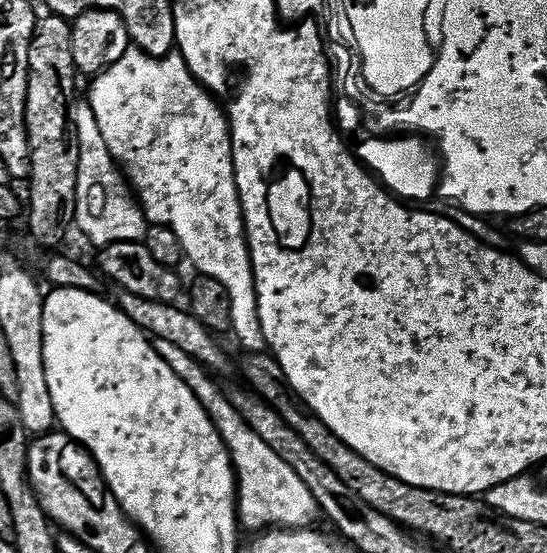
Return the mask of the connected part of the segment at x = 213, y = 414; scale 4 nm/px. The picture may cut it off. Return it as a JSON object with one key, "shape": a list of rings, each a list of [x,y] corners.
{"shape":[[[156,337],[152,344],[164,363],[168,363],[168,367],[172,367],[172,371],[184,379],[222,437],[236,474],[236,512],[239,518],[243,522],[251,521],[257,527],[266,527],[271,523],[278,527],[298,527],[309,522],[306,520],[316,513],[316,506],[308,487],[304,487],[300,475],[296,475],[292,467],[288,467],[288,463],[284,463],[284,459],[280,459],[276,451],[272,451],[272,447],[268,447],[268,443],[264,443],[264,439],[260,439],[260,435],[248,427],[248,423],[244,423],[220,385],[218,389],[217,383],[213,381],[215,378],[193,357],[180,351],[176,343],[168,343],[168,339]]]}

